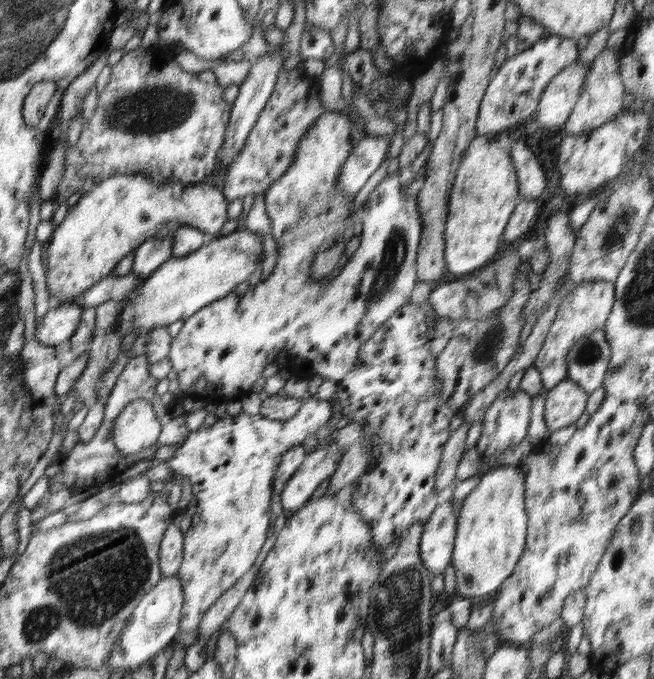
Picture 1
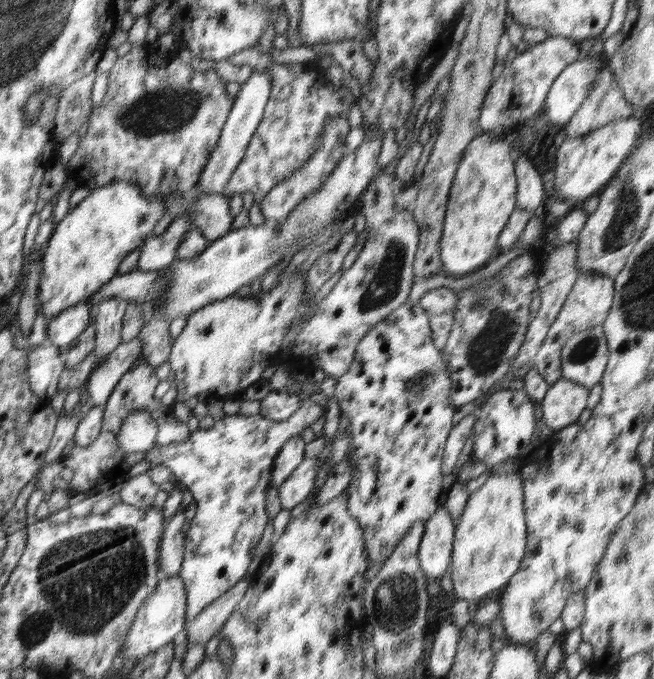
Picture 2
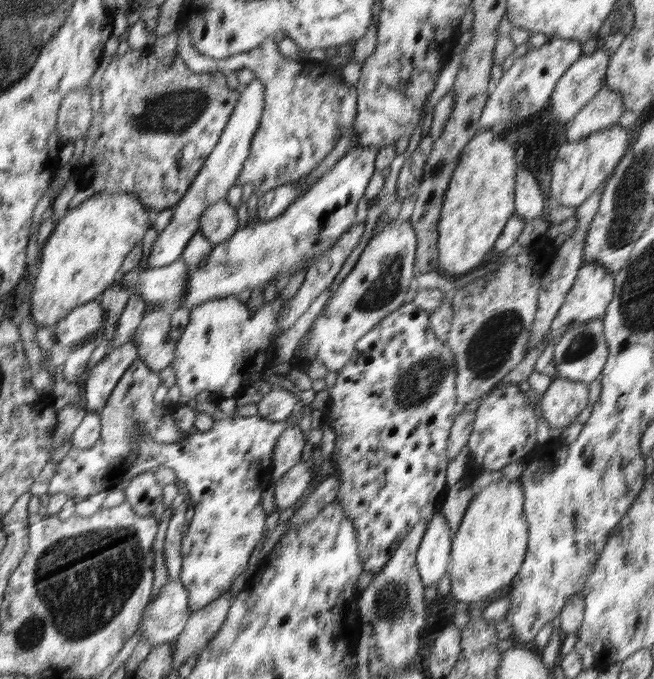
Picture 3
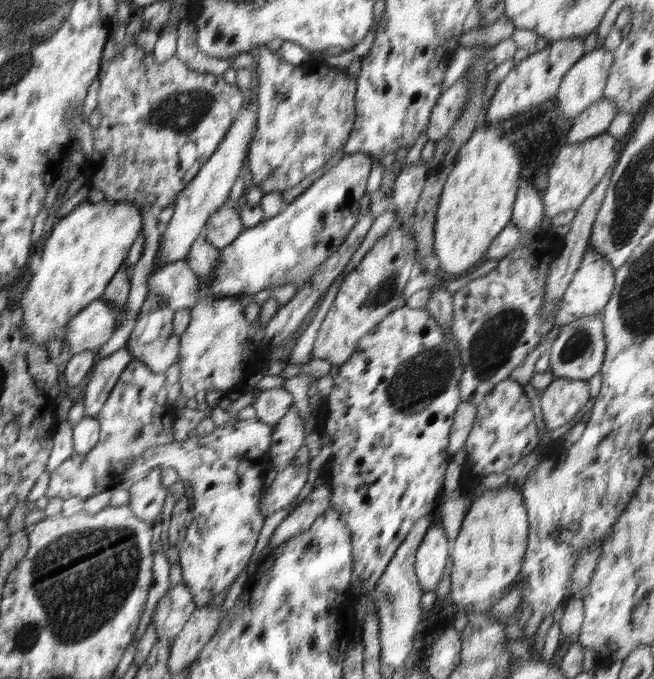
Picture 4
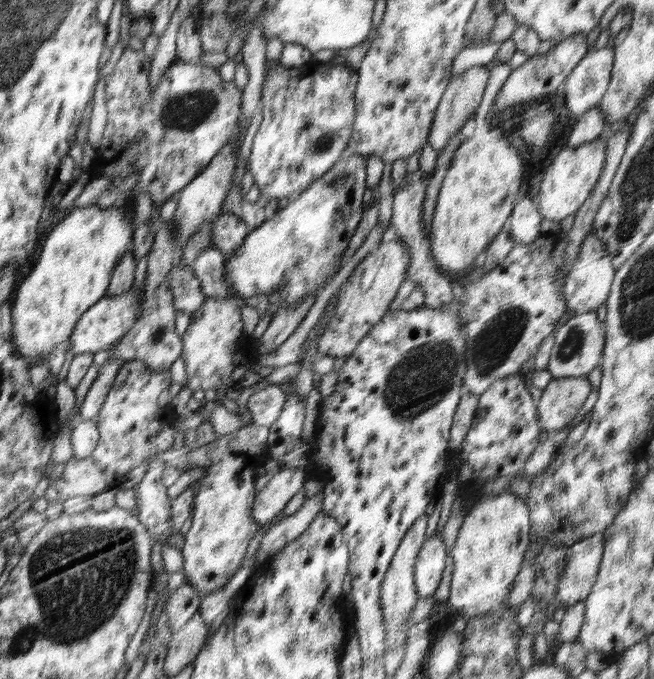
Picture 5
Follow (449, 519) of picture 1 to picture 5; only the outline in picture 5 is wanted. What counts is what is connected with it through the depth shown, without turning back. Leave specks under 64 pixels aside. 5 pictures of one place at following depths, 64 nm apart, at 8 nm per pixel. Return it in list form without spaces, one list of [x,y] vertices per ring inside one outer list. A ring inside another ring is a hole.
[[[427,535],[414,563],[417,597],[433,596],[440,584],[449,553],[441,535]]]

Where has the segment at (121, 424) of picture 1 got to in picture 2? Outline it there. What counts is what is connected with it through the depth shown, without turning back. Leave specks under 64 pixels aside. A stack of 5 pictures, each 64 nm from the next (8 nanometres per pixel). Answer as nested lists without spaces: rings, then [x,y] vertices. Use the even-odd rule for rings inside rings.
[[[310,399],[302,402],[300,408],[287,420],[275,422],[261,415],[256,416],[224,416],[211,428],[198,429],[192,432],[187,440],[174,442],[168,446],[158,446],[156,436],[159,433],[157,422],[152,420],[148,411],[138,410],[130,413],[120,427],[116,437],[122,454],[127,459],[137,457],[150,462],[151,468],[166,466],[171,471],[173,479],[190,491],[196,500],[197,511],[190,522],[190,529],[185,533],[184,553],[179,577],[186,589],[186,618],[185,626],[196,618],[196,615],[205,609],[215,598],[230,590],[249,570],[253,558],[253,551],[260,544],[265,534],[270,533],[268,515],[266,515],[266,491],[271,485],[271,476],[275,464],[275,457],[286,446],[286,440],[292,436],[302,438],[301,434],[314,422],[318,421],[326,412],[320,404]]]

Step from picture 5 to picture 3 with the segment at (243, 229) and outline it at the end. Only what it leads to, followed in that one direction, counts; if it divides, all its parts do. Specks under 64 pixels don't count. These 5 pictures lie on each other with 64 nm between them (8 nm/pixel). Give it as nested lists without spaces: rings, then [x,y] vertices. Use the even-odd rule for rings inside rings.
[[[226,199],[215,202],[200,218],[201,233],[213,244],[226,242],[240,227],[237,210]]]

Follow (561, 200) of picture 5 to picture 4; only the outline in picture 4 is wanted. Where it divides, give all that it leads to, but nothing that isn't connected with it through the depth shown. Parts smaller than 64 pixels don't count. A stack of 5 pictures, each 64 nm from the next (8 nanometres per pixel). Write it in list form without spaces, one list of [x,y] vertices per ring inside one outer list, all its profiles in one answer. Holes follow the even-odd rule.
[[[605,131],[602,134],[589,137],[580,146],[562,148],[558,158],[556,157],[554,164],[548,170],[548,186],[542,193],[543,197],[541,199],[545,217],[552,218],[558,214],[566,213],[568,210],[576,211],[600,182],[603,174],[606,174],[606,171],[616,163],[615,160],[622,152],[619,148],[624,148],[626,142],[627,137],[622,137],[621,141],[618,141],[618,139],[608,135],[607,131]],[[576,156],[580,156],[580,160]]]

